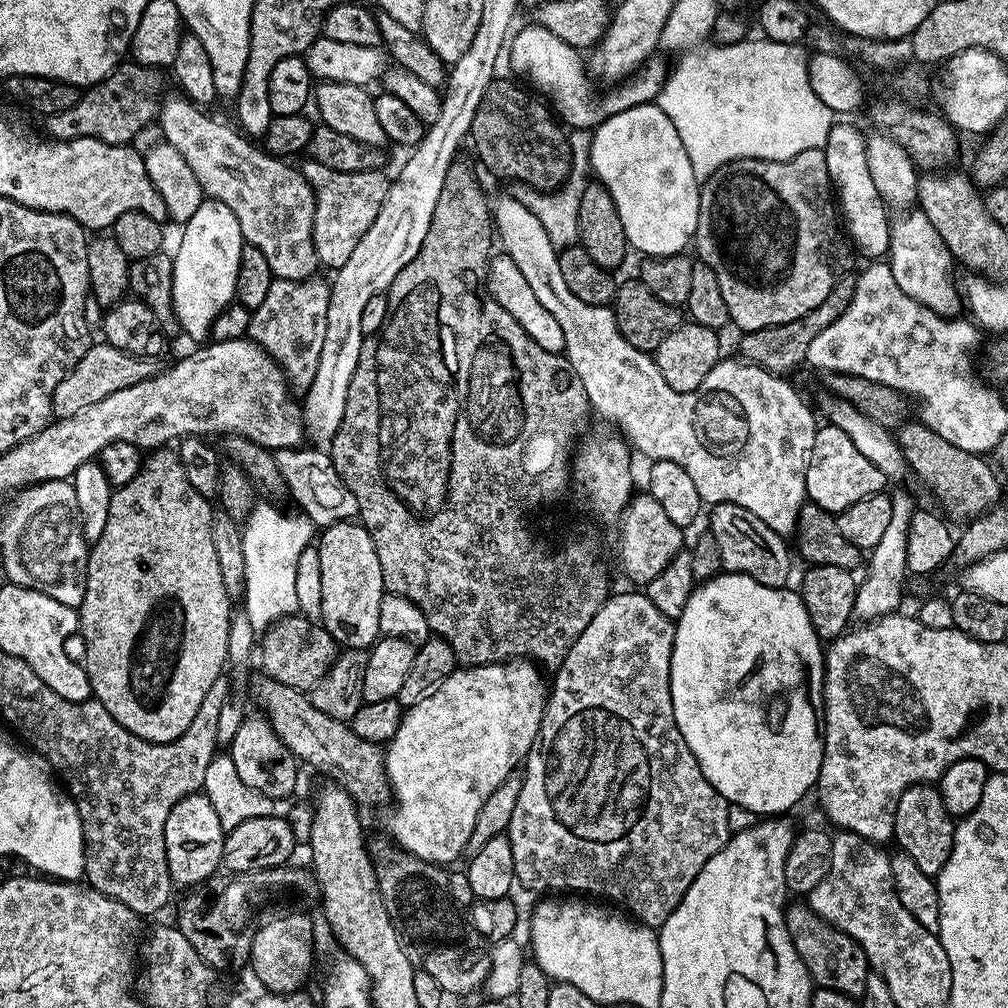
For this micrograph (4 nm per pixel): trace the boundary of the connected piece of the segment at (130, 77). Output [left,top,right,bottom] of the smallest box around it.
[46,62,164,145]

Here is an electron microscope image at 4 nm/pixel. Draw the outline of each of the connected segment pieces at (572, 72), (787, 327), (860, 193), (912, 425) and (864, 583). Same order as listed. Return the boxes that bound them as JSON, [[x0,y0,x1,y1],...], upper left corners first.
[[511,22,666,130],[739,275,855,374],[823,122,891,260],[894,418,1001,518],[852,493,914,621]]

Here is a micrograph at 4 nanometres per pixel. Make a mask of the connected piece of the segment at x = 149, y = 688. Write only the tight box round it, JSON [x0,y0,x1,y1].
[78,446,234,744]

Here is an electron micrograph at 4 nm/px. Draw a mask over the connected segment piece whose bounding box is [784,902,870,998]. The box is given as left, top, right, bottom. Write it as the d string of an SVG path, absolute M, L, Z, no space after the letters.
M804 902L789 903L784 913L784 921L788 927L788 933L792 936L794 950L798 950L798 958L802 958L816 988L829 988L847 996L863 997L870 969L862 946L858 946L854 938L850 938L842 930L825 922Z

